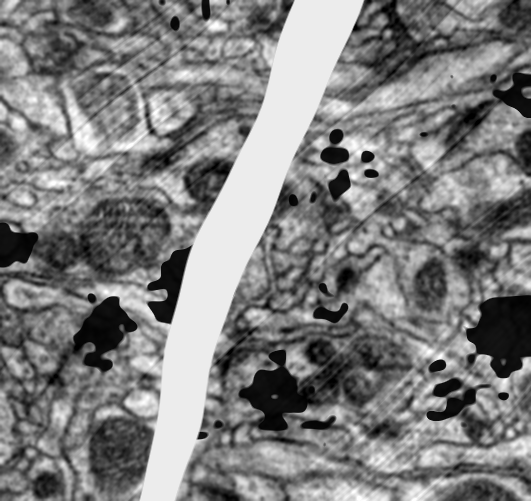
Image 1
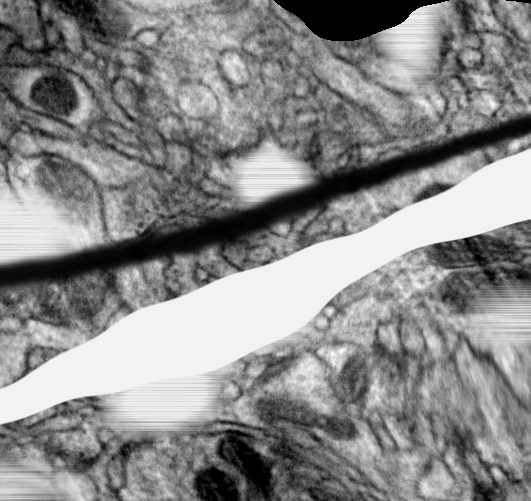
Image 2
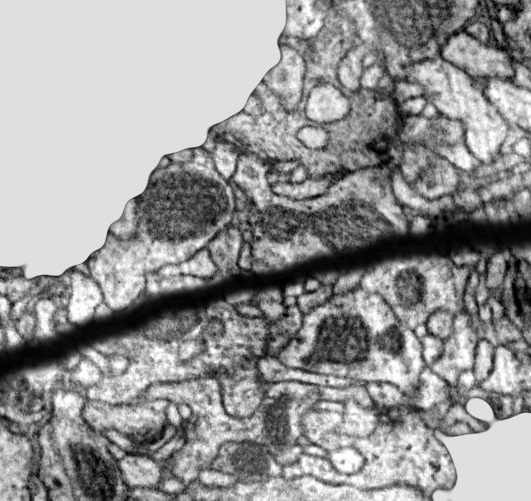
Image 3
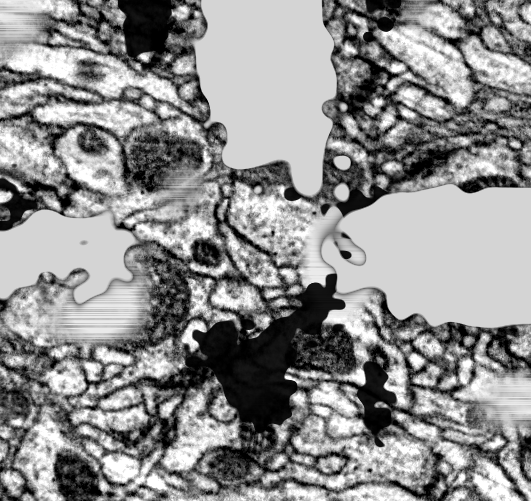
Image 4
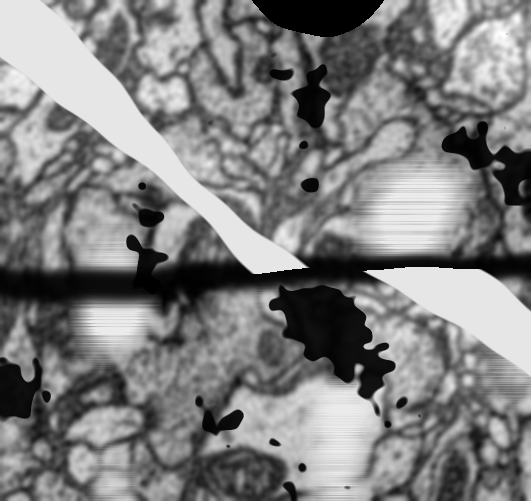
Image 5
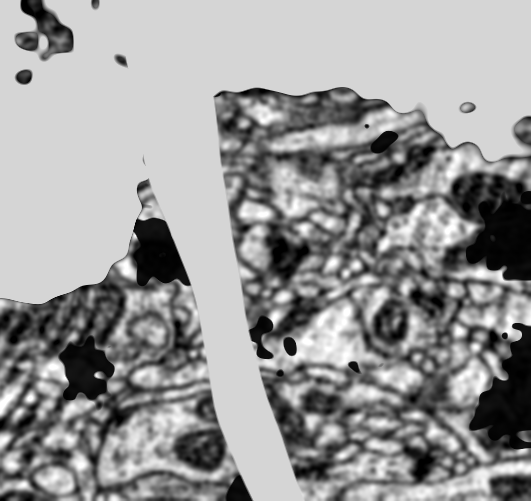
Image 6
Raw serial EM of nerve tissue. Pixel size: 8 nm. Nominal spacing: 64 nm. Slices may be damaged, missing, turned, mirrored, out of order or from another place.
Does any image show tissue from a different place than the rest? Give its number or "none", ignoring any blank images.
5

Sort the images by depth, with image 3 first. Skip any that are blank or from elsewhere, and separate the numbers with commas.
3, 4, 2, 6, 1

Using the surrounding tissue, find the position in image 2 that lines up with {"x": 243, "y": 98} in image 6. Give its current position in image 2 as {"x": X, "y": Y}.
{"x": 216, "y": 157}

